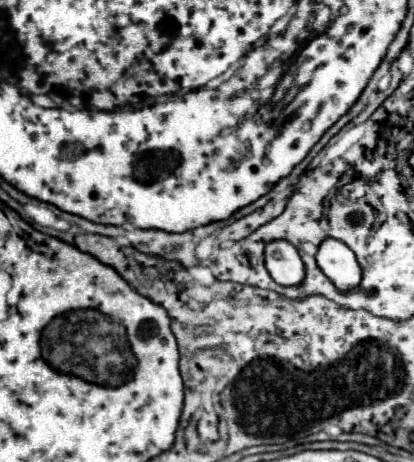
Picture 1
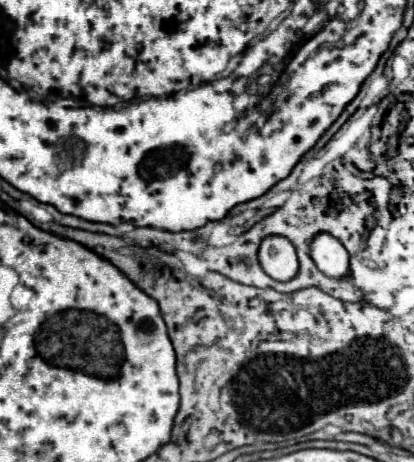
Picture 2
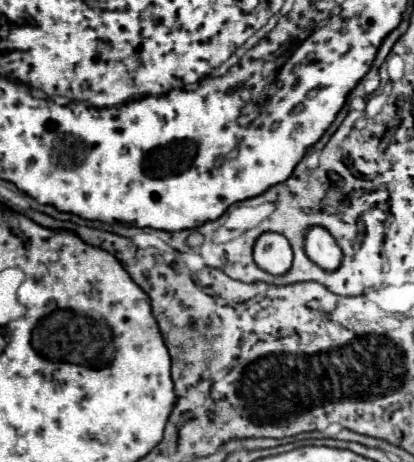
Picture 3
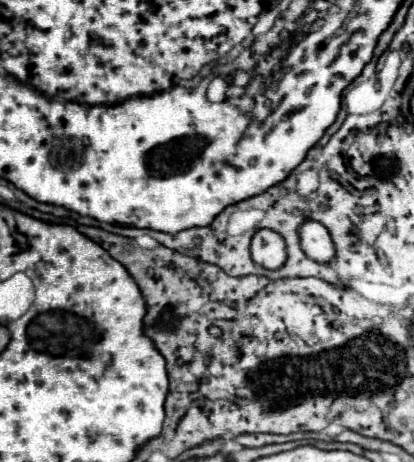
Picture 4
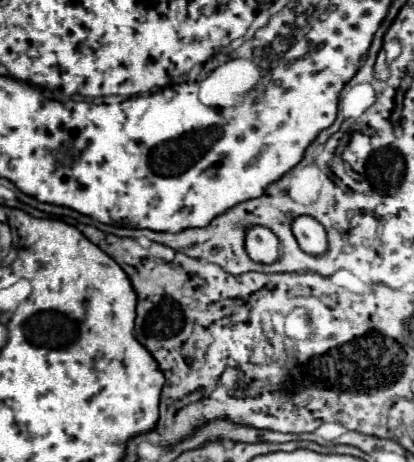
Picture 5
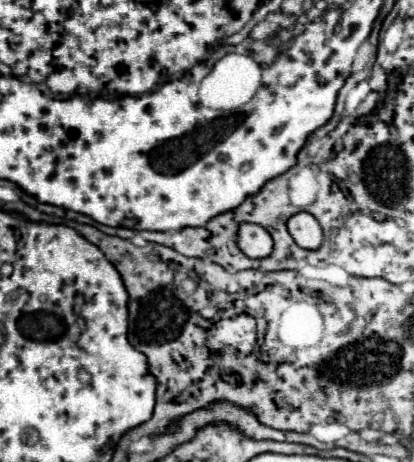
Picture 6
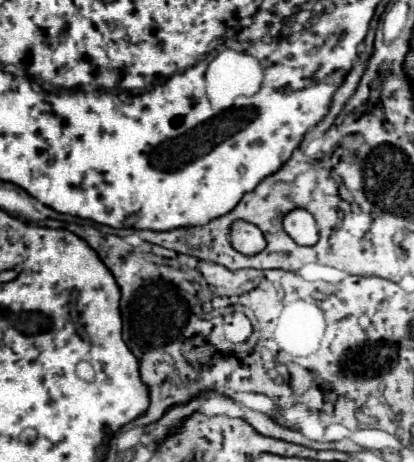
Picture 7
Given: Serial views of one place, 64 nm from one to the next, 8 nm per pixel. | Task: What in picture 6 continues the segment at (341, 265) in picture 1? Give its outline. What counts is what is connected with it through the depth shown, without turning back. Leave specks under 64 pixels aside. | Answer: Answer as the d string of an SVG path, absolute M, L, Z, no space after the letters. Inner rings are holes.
M298 212L288 220L288 232L304 250L318 250L324 242L324 232L318 220L308 212Z

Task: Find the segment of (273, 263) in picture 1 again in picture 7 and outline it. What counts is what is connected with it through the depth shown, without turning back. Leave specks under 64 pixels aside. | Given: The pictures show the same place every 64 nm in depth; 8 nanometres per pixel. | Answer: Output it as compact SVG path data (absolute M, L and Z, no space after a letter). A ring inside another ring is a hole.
M238 220L232 224L230 240L232 240L232 246L246 256L254 256L256 252L262 252L266 248L262 230L250 222L244 222L244 220Z

